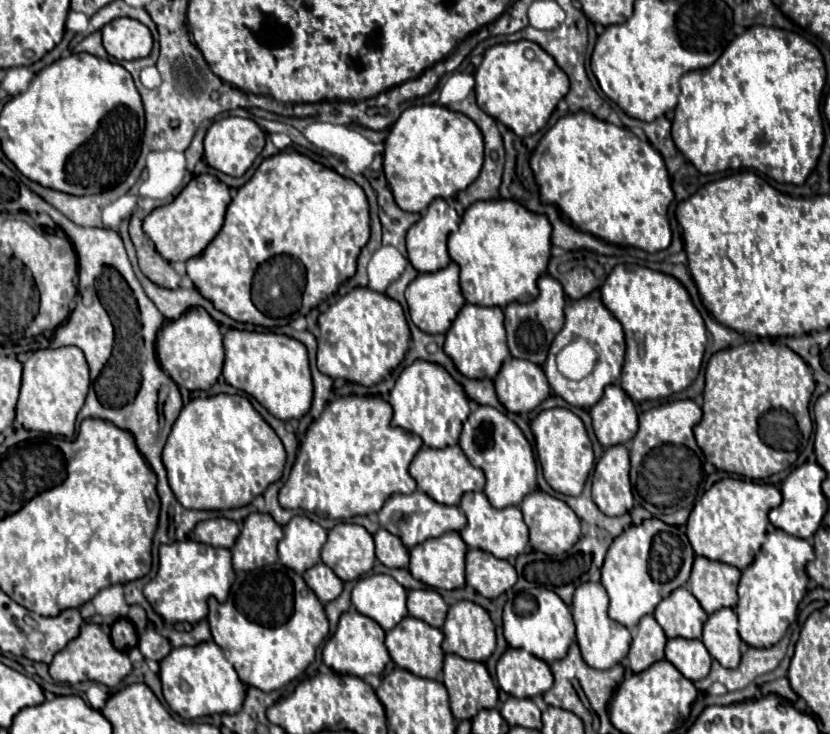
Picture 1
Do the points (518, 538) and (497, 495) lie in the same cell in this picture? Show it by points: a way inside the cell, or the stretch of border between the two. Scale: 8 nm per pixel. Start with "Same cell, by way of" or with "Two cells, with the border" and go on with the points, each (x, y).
Two cells, with the border (483, 492), (486, 494), (486, 497), (488, 497), (488, 501), (490, 501), (490, 503), (496, 509), (505, 509), (506, 507), (520, 506)

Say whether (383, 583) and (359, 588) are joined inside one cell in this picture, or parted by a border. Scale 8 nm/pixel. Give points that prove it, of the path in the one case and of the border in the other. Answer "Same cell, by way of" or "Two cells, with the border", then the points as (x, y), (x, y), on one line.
Same cell, by way of (375, 579)

